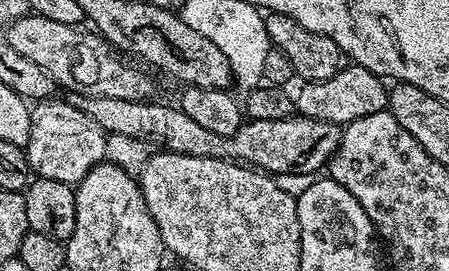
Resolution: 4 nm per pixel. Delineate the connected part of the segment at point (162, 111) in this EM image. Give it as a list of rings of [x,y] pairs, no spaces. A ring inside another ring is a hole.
[[[72,94],[69,102],[77,109],[89,113],[97,125],[108,135],[124,135],[130,139],[145,139],[152,145],[168,151],[176,151],[178,155],[193,157],[211,157],[238,161],[267,173],[275,171],[297,171],[296,173],[315,173],[318,167],[326,168],[336,149],[339,147],[341,127],[338,123],[317,121],[301,114],[290,115],[281,121],[244,122],[237,133],[218,135],[209,133],[209,129],[197,125],[177,105],[171,107],[167,103],[156,101],[121,101],[121,97],[88,97]]]

